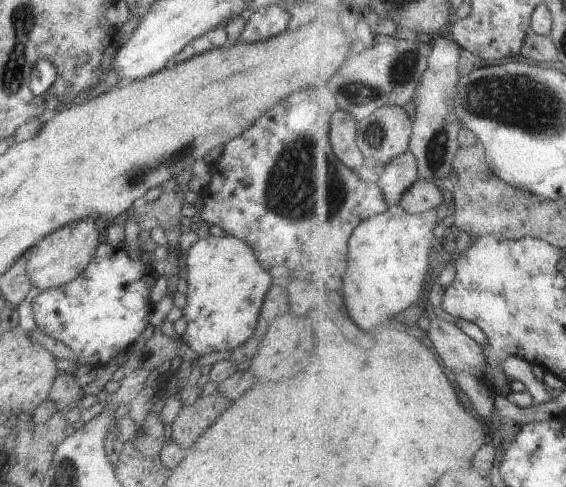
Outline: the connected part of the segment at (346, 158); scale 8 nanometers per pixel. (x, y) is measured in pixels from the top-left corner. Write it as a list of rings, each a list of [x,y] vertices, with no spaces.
[[[346,112],[334,114],[334,126],[332,126],[331,142],[334,142],[336,155],[351,170],[358,170],[366,163],[366,156],[357,142],[358,121],[354,116]]]

